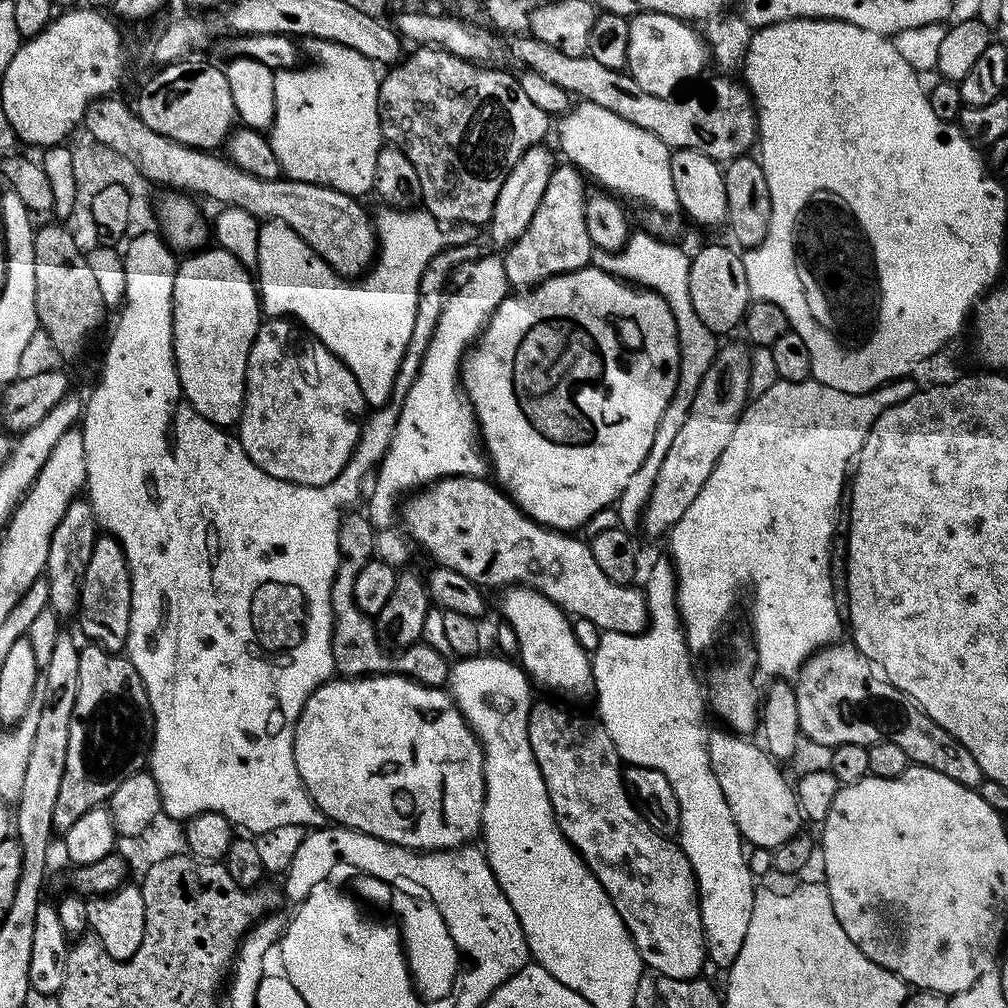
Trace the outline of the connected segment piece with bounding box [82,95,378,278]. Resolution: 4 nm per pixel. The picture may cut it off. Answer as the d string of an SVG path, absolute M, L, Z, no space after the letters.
M115 95L101 96L99 100L90 102L82 121L83 131L92 134L102 146L134 162L153 185L165 184L165 189L185 194L197 192L200 196L217 200L220 206L244 208L260 222L278 220L288 224L323 257L333 272L339 272L345 278L359 277L372 267L378 255L378 229L370 212L368 216L357 197L314 182L287 178L267 180L246 174L246 170L223 155L179 144L150 130L150 126L146 126L129 105L127 108L116 99Z

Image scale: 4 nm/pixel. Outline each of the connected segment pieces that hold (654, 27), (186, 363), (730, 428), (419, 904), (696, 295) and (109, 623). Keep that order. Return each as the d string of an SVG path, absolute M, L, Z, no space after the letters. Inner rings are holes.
M638 14L629 24L629 48L626 71L646 90L646 94L672 96L683 80L692 80L710 60L710 48L700 41L691 23L666 14Z
M210 247L185 255L176 266L172 299L174 358L180 385L192 409L212 424L232 426L242 414L246 362L262 323L262 309L253 273L226 249Z
M728 344L716 353L716 363L702 378L698 390L694 394L694 402L690 402L690 410L686 422L682 422L682 430L674 437L666 458L653 484L653 492L644 508L642 528L652 536L667 533L679 522L682 514L690 510L690 502L698 498L698 490L706 486L706 478L714 470L718 458L722 458L722 450L726 450L730 437L734 434L734 426L749 403L748 387L752 384L752 356L740 344Z
M399 888L395 889L392 893L390 910L393 910L400 918L398 927L417 993L425 1001L440 1000L453 993L462 958L457 947L454 946L454 940L450 937L449 928L443 921L439 910L432 905L431 901L424 899L421 895L415 895L399 890Z
M708 244L697 256L691 257L690 266L690 302L694 302L694 311L698 318L706 322L710 332L723 334L731 328L741 327L748 305L752 300L752 291L746 282L746 266L743 255L731 252L720 244Z
M107 534L97 535L94 550L90 554L90 563L82 574L80 583L80 603L78 617L80 628L85 632L89 641L103 647L112 653L123 653L128 647L128 627L130 626L130 574L126 554L122 546Z

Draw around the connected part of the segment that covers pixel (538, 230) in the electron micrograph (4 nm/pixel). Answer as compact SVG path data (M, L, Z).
M560 166L553 171L546 194L542 194L534 218L530 218L530 226L503 253L506 278L513 289L531 290L552 276L576 272L592 264L594 237L589 234L584 217L586 195L579 175L572 166Z

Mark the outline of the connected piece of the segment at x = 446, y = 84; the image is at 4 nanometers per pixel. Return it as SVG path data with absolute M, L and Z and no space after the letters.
M420 46L403 57L395 66L387 69L388 73L383 73L380 82L380 93L378 94L378 114L380 115L380 131L383 139L389 145L401 148L403 152L408 153L410 162L414 162L418 170L418 182L422 186L422 204L423 207L433 216L435 220L443 222L445 225L453 224L475 224L477 226L487 225L492 218L494 202L498 198L498 190L502 190L502 182L506 182L506 174L514 170L518 158L527 148L539 145L540 140L548 132L548 121L550 116L547 112L539 109L534 102L526 98L526 94L520 89L520 81L515 75L511 76L508 72L499 72L501 69L496 66L485 66L475 64L469 60L455 56L447 52L444 48L433 48L431 46Z

